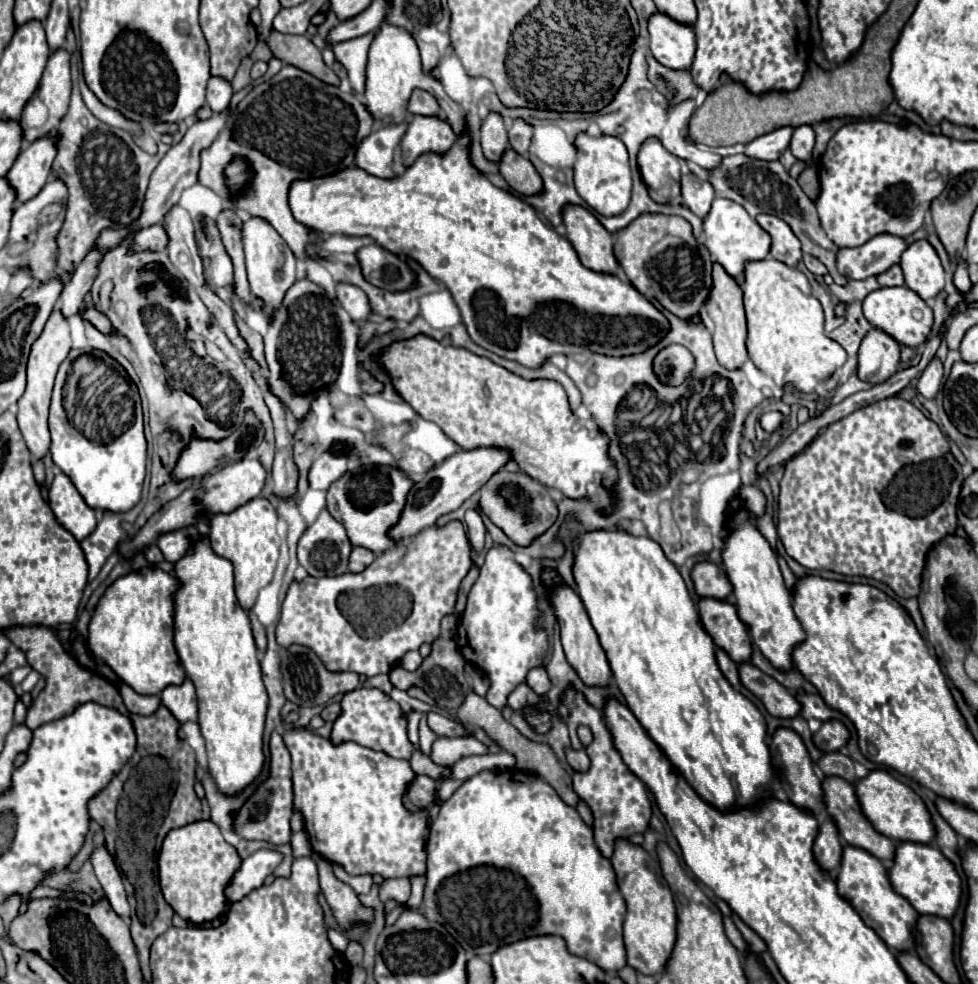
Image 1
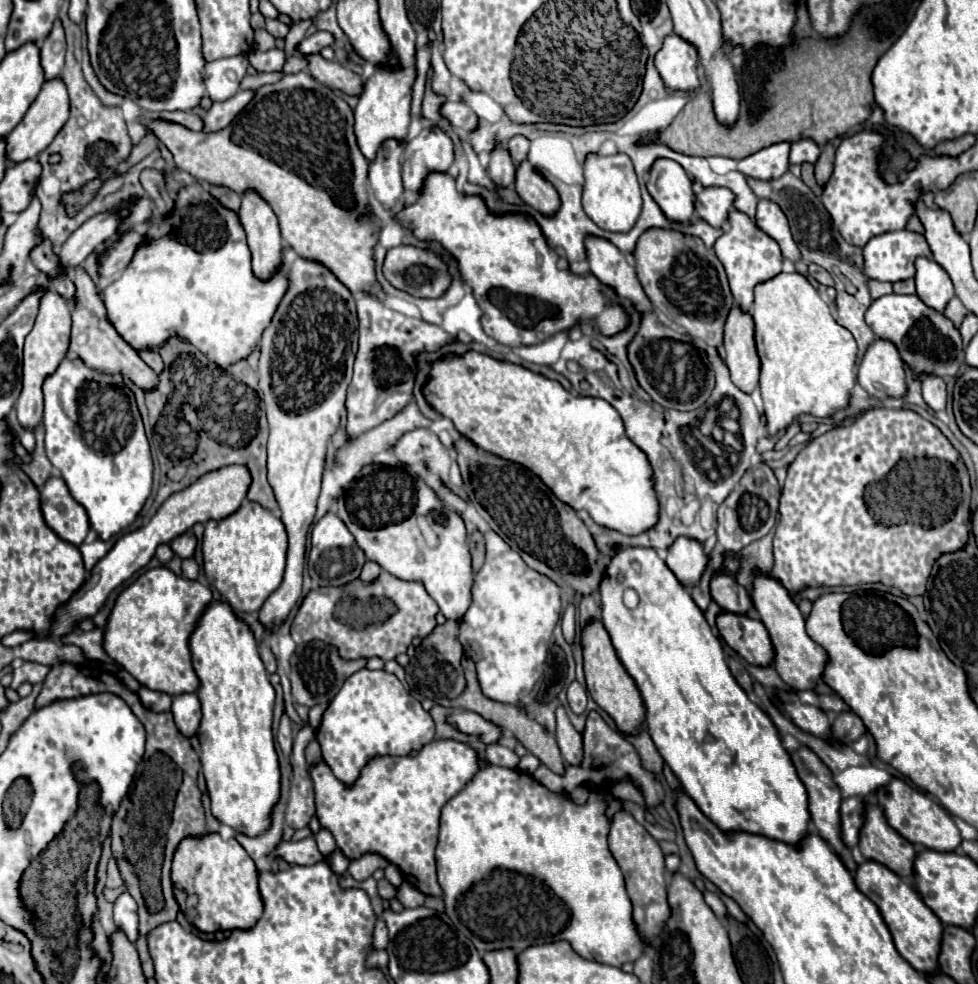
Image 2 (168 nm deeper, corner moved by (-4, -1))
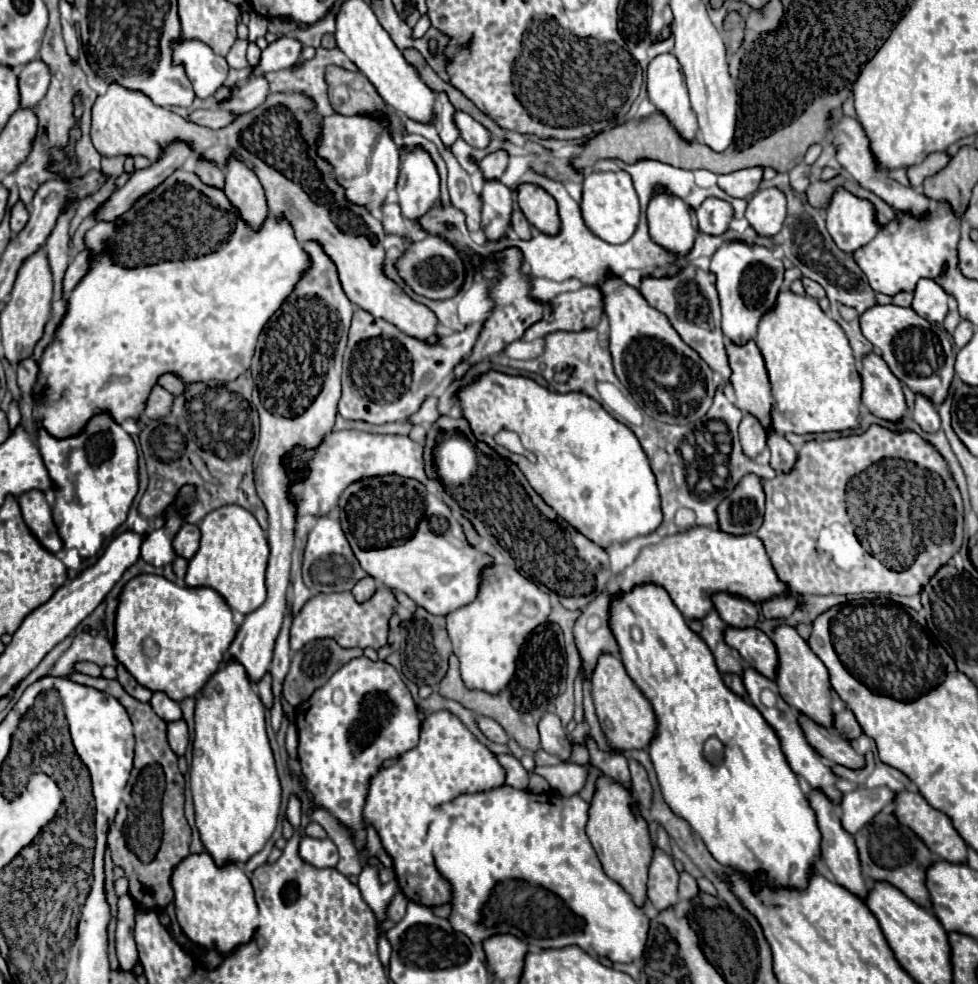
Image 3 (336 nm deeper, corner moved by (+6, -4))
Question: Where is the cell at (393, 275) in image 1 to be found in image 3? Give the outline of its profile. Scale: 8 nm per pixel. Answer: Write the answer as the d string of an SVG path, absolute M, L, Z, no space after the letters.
M426 236L420 242L412 242L412 246L408 246L402 256L396 260L396 270L400 274L400 278L420 296L430 298L430 300L444 300L444 298L452 298L462 282L464 282L464 264L458 258L456 250L446 244L444 240L436 238L436 236Z

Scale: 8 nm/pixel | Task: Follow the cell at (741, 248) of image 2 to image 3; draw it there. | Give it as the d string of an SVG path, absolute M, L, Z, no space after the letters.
M730 240L714 252L710 272L716 274L716 288L722 304L722 330L732 342L744 344L756 336L760 316L774 306L784 280L782 260L774 258L766 246L750 246L740 240Z

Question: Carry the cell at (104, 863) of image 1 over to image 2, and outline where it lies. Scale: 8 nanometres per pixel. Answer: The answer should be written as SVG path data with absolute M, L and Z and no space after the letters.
M122 893L114 903L114 923L126 933L130 943L136 943L138 933L138 905L130 893Z

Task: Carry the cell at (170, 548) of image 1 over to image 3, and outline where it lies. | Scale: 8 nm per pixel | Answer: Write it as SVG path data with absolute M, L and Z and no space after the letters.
M184 524L184 526L178 530L178 534L174 536L174 542L172 542L172 544L174 544L174 550L176 550L178 556L190 560L190 558L196 554L196 550L198 550L198 540L200 540L200 530L198 530L198 526L194 526L194 524Z

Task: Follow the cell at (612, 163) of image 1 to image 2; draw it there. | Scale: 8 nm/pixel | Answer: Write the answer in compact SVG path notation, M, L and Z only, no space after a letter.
M588 155L584 163L584 197L582 205L586 215L604 231L612 233L626 233L630 231L642 209L642 197L640 197L640 185L634 173L634 165L628 155L612 155L612 157L602 157L602 155Z

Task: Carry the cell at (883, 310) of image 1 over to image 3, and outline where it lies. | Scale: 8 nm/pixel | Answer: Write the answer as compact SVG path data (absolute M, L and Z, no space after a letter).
M876 304L860 316L860 328L902 384L918 394L928 396L936 406L946 398L950 382L954 378L956 354L952 348L952 336L942 324L928 322L912 308L902 308L896 304Z

